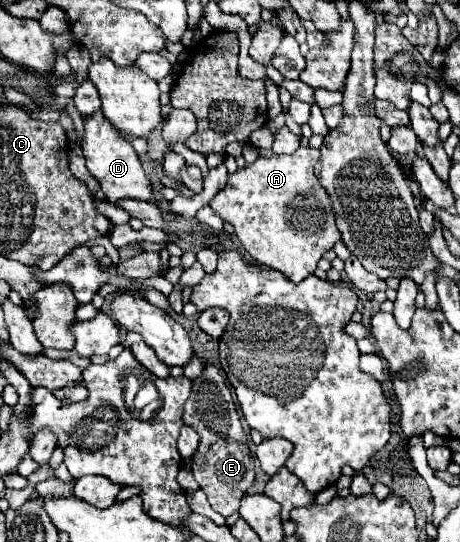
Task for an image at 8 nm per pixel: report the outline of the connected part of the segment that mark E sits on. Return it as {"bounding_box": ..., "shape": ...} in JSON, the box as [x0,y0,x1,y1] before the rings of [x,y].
{"bounding_box":[184,366,254,518],"shape":[[[206,366],[202,376],[194,380],[192,394],[184,404],[184,424],[200,434],[200,446],[192,456],[192,474],[206,492],[210,506],[228,518],[238,512],[240,500],[254,482],[254,458],[248,450],[248,438],[240,424],[226,376],[216,366]]]}

